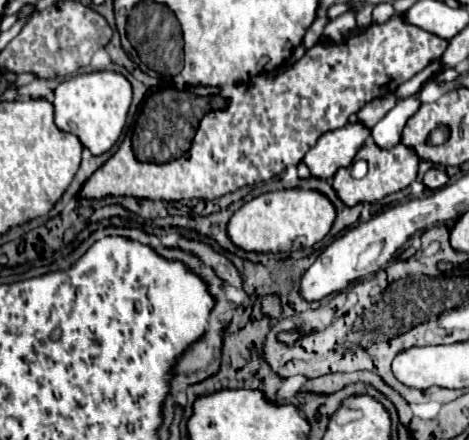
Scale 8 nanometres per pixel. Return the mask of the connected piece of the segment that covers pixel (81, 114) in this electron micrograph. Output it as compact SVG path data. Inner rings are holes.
M113 70L77 74L63 80L55 88L55 124L63 132L75 134L83 146L87 146L95 156L107 152L121 136L127 112L131 104L131 84L129 80Z

